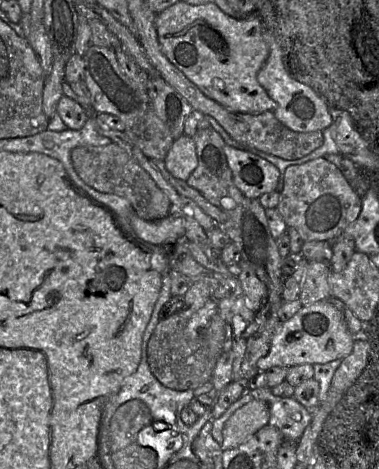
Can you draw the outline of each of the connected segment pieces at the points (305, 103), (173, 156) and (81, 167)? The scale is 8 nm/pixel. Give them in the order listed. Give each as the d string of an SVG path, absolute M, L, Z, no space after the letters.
M266 29L262 35L269 46L269 57L258 72L257 80L277 103L276 109L273 111L277 119L296 132L323 131L328 128L332 124L329 105L310 86L301 83L288 72L282 49L274 36Z
M182 135L176 139L165 157L164 163L172 176L186 182L198 165L193 138Z
M114 142L106 146L80 146L71 151L73 167L91 188L114 194L128 200L134 213L145 221L158 221L171 213L167 195L156 185L150 175L119 145Z

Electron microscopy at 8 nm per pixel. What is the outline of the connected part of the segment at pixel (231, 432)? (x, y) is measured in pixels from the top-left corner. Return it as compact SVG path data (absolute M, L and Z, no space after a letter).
M252 400L238 408L226 421L223 428L222 450L235 448L269 424L268 405L261 400Z

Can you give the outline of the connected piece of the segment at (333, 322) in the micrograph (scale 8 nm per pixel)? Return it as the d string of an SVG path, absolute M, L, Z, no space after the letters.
M330 301L303 306L293 317L282 322L271 339L268 354L257 361L260 372L272 367L292 367L300 364L326 364L342 360L353 350L356 337L348 330L343 313Z

